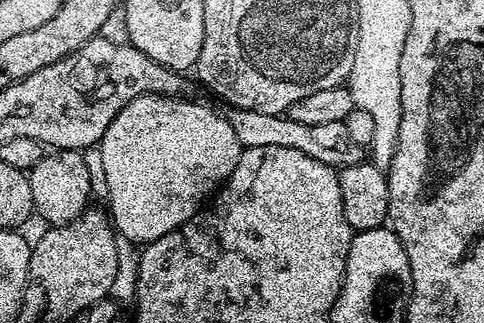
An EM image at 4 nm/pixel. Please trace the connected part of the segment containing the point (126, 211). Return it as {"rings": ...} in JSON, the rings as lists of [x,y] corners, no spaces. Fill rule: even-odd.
{"rings":[[[143,95],[134,101],[130,101],[130,105],[126,105],[126,109],[122,109],[122,113],[118,113],[118,117],[114,117],[114,121],[110,121],[106,133],[99,141],[98,150],[102,157],[104,187],[106,192],[108,191],[108,204],[106,204],[106,207],[110,212],[112,226],[129,244],[138,245],[140,243],[139,245],[147,245],[158,241],[158,237],[166,237],[166,233],[170,233],[174,229],[178,229],[186,221],[190,221],[190,217],[194,217],[196,212],[205,206],[209,196],[228,178],[228,174],[232,172],[234,165],[238,165],[238,157],[242,148],[238,137],[234,137],[234,129],[230,129],[230,121],[223,114],[219,115],[218,112],[211,111],[206,104],[191,103],[188,97]]]}

